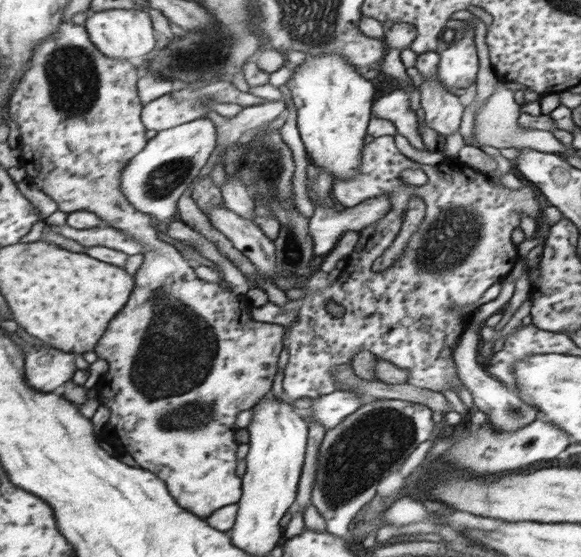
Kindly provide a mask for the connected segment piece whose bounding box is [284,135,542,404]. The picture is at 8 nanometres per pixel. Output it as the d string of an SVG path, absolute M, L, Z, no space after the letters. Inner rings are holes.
M390 135L379 136L368 143L364 158L361 172L358 172L357 176L350 179L338 177L338 181L334 182L334 198L345 208L359 205L368 198L382 196L390 198L392 208L377 224L372 224L359 232L354 250L346 257L347 265L336 279L329 280L330 273L315 270L311 281L314 312L308 312L308 285L299 293L303 300L301 309L295 322L287 328L285 343L290 350L290 362L285 370L285 394L293 404L300 398L317 399L335 391L352 391L352 388L341 387L334 378L333 371L337 370L338 366L350 365L354 356L364 351L371 352L378 360L408 369L409 378L406 384L411 386L440 393L444 390L454 391L454 388L462 388L460 372L457 370L456 351L469 326L468 320L474 312L461 314L452 311L452 308L476 304L492 284L500 283L518 262L516 244L510 240L514 228L520 226L522 216L538 219L542 214L542 206L536 198L534 188L523 184L520 189L512 189L500 183L492 183L488 174L480 173L459 160L436 165L418 163L402 154L394 137ZM406 168L424 170L429 181L422 186L404 183L398 174ZM411 196L420 196L424 200L424 219L418 225L416 233L408 239L400 259L384 271L373 271L374 260L380 257L397 237L403 221L403 212L407 209ZM329 301L342 305L343 315L330 314L327 308Z

